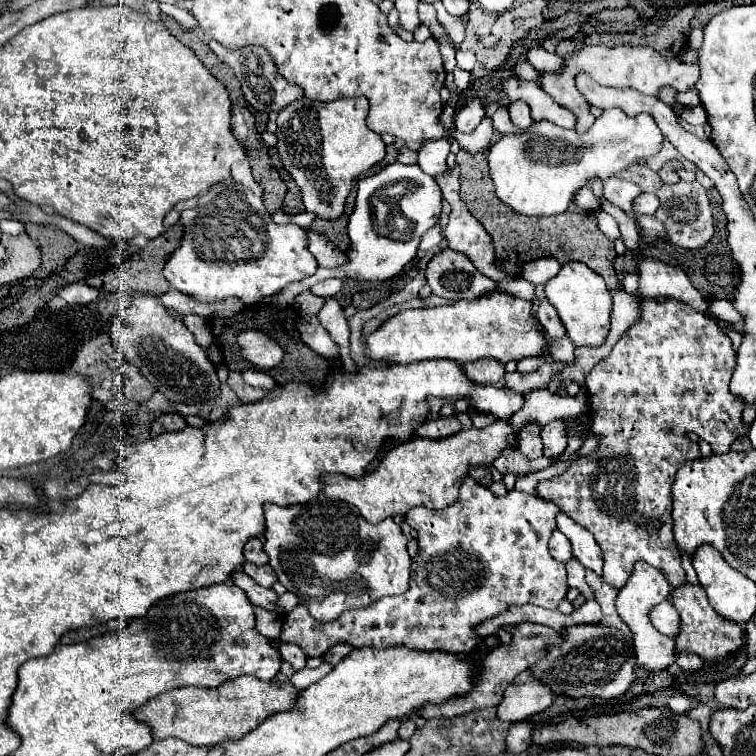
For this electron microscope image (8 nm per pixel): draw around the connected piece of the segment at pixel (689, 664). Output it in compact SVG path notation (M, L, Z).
M674 653L674 663L682 669L682 671L696 671L702 667L702 659L694 653Z

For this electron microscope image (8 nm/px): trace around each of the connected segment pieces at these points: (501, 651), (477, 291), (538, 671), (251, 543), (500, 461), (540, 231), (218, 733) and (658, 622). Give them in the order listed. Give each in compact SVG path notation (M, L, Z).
M520 623L514 633L512 633L512 641L506 647L496 647L492 649L486 659L482 661L482 673L474 685L474 689L468 695L456 697L452 701L446 701L442 705L424 705L418 715L432 719L432 717L456 717L468 711L476 711L476 709L484 709L484 707L492 707L498 705L502 701L502 695L506 691L506 687L516 679L516 675L520 675L522 671L526 671L530 665L542 661L542 655L546 655L546 647L550 643L562 643L562 635L538 625L538 623Z
M442 249L430 259L426 281L434 295L452 301L478 299L496 289L496 283L482 275L464 253L452 249Z
M602 623L598 625L574 625L568 627L566 631L562 631L564 635L564 643L562 645L552 645L552 653L546 655L544 665L534 665L532 671L538 679L542 679L544 683L550 685L550 689L554 691L554 695L568 695L568 697L604 697L604 699L612 699L622 695L630 685L632 685L632 669L636 663L634 657L634 647L632 641L628 637L624 637L622 631L618 629L610 629L604 627Z
M258 537L248 539L248 543L244 545L244 557L246 557L246 561L252 561L256 565L268 563L268 555L264 553L264 545L262 545L262 541Z
M512 447L510 451L502 451L502 455L498 455L498 459L494 459L494 467L504 475L504 473L514 473L514 475L526 475L532 471L542 471L546 467L550 467L552 463L556 463L556 457L538 457L538 459L528 459L522 455L522 451L518 447Z
M460 151L456 155L456 161L460 165L460 195L472 215L486 227L486 231L494 239L494 249L496 257L504 261L502 269L508 273L518 275L522 271L522 265L530 259L540 259L540 257L554 257L560 263L568 261L582 261L588 267L592 267L598 275L604 277L608 289L618 289L618 277L614 271L614 259L616 251L612 241L598 229L596 217L590 213L578 209L574 203L566 209L562 215L554 217L524 217L518 215L516 211L510 211L506 203L498 203L498 197L494 195L494 185L490 183L490 173L488 173L488 161L486 153L482 155L468 155L466 151Z
M240 677L230 683L220 685L218 689L200 689L200 687L182 687L168 693L162 693L134 711L134 717L152 729L152 737L162 741L168 737L178 737L186 743L198 747L212 747L224 743L224 739L240 739L240 735L252 731L268 715L286 711L294 705L298 691L290 681L264 683L256 677Z
M666 599L658 607L654 607L654 611L650 613L650 623L654 623L654 627L666 637L676 637L678 635L680 617L678 617L676 609L672 607L670 599Z

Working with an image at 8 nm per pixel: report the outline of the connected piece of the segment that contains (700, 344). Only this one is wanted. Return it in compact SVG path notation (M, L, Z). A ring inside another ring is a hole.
M668 299L662 305L644 301L640 319L622 335L612 353L588 373L586 387L590 397L590 417L594 431L600 431L600 447L592 455L580 457L566 473L540 481L536 493L558 503L564 513L596 537L604 555L604 579L610 585L620 589L638 559L662 569L668 575L672 589L686 581L684 569L680 567L678 547L674 547L670 491L674 475L684 462L702 457L698 443L686 437L690 431L706 439L714 453L728 453L732 443L748 433L750 425L742 421L746 403L734 399L728 389L734 367L736 353L730 337L706 315L678 299Z

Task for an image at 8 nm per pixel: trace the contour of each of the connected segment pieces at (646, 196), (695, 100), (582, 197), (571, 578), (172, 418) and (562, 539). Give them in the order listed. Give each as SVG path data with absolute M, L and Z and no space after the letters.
M640 193L638 199L634 199L634 211L642 215L652 215L658 209L658 197L652 193Z
M690 89L686 93L678 93L676 99L678 99L680 105L688 105L688 107L694 107L694 105L700 103L700 97L698 97L698 91L696 89Z
M583 187L576 195L576 204L587 211L595 212L600 204L589 187Z
M572 557L566 563L566 569L569 587L576 587L579 589L587 600L594 599L594 592L585 581L586 569L584 566L575 557Z
M166 413L158 417L160 421L154 423L154 431L182 431L186 427L186 421L176 413Z
M558 529L552 533L550 537L550 553L554 559L566 563L570 557L572 557L572 547L570 547L570 541L566 539L566 535L562 535Z

